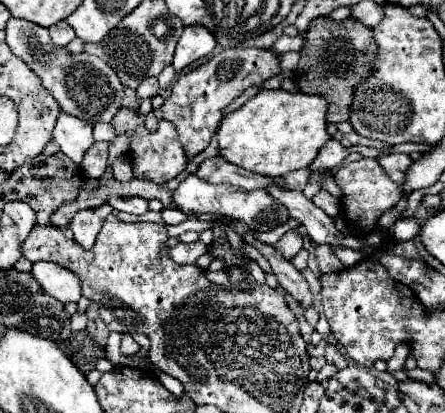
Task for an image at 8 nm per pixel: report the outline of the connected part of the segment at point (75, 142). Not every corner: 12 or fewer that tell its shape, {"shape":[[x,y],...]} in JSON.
{"shape":[[62,111],[54,141],[80,165],[92,125]]}

